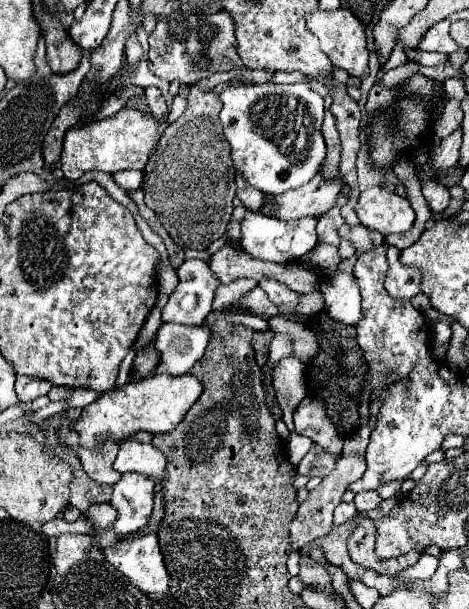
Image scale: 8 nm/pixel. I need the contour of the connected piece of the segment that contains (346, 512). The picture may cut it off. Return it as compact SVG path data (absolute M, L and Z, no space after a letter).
M341 503L337 505L335 513L333 513L333 523L345 523L347 519L351 519L357 513L355 503Z

